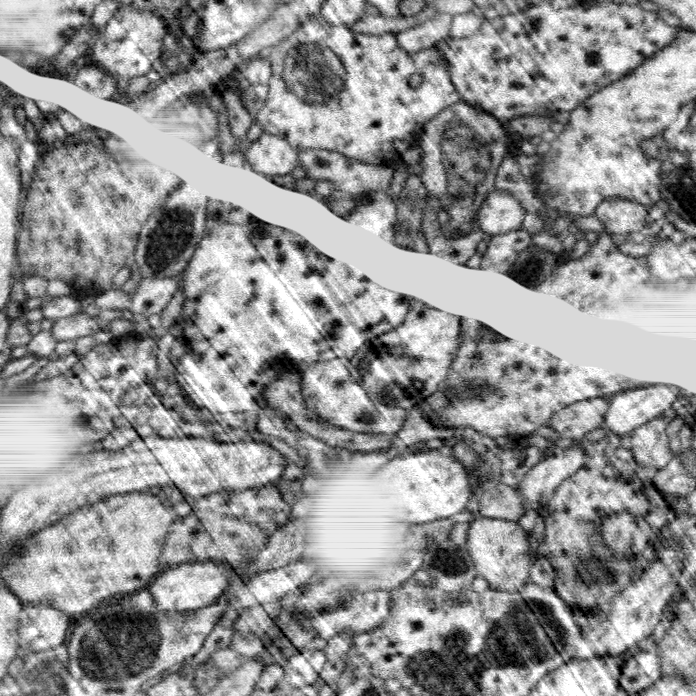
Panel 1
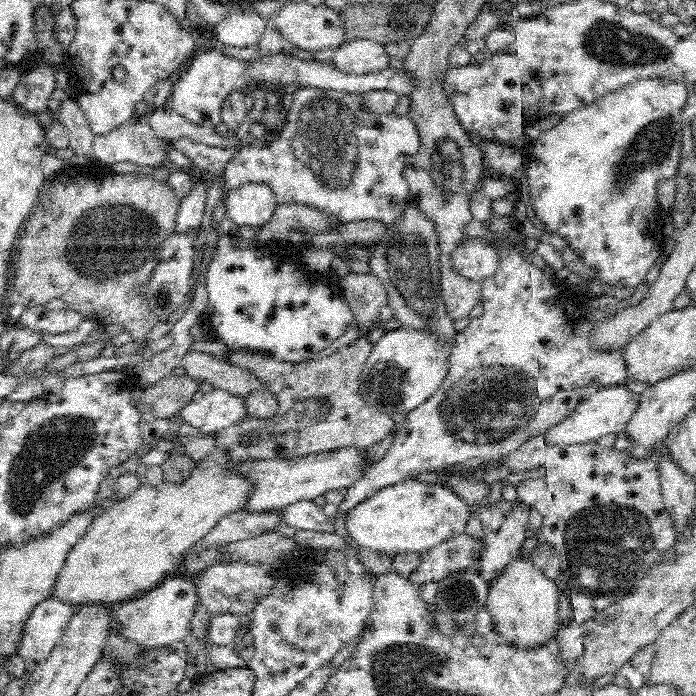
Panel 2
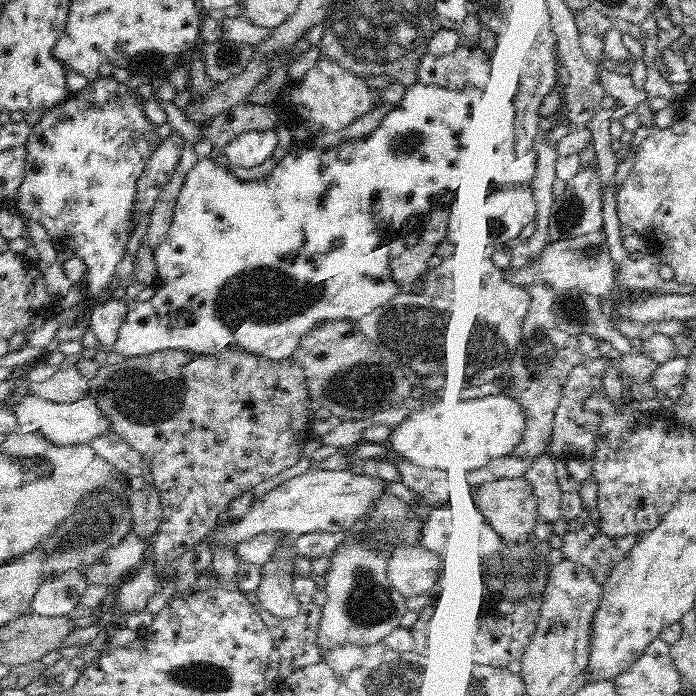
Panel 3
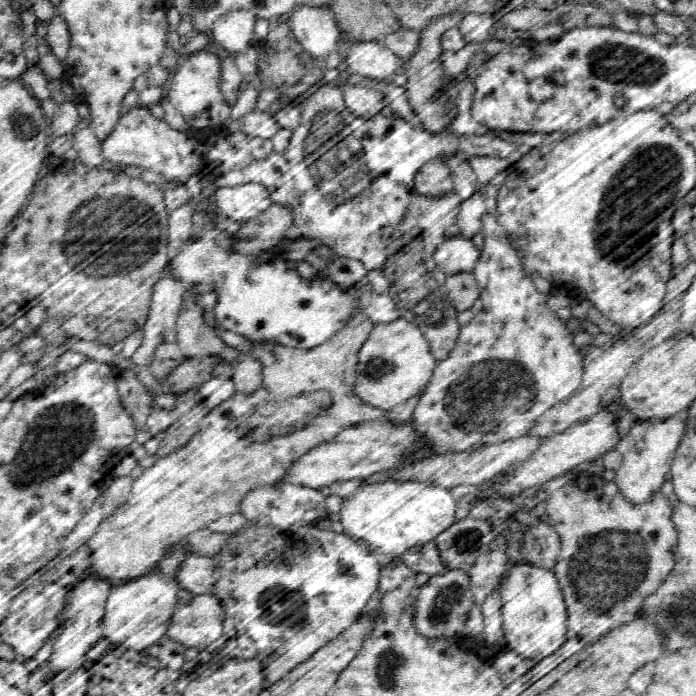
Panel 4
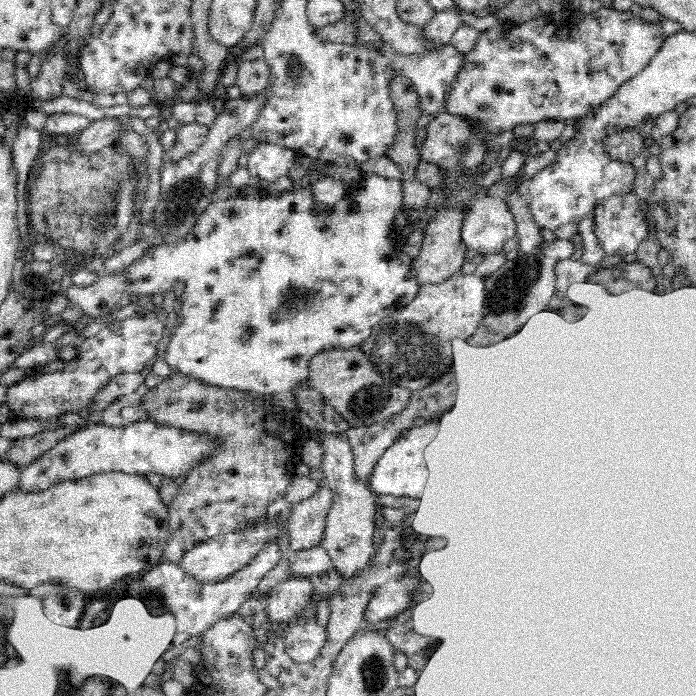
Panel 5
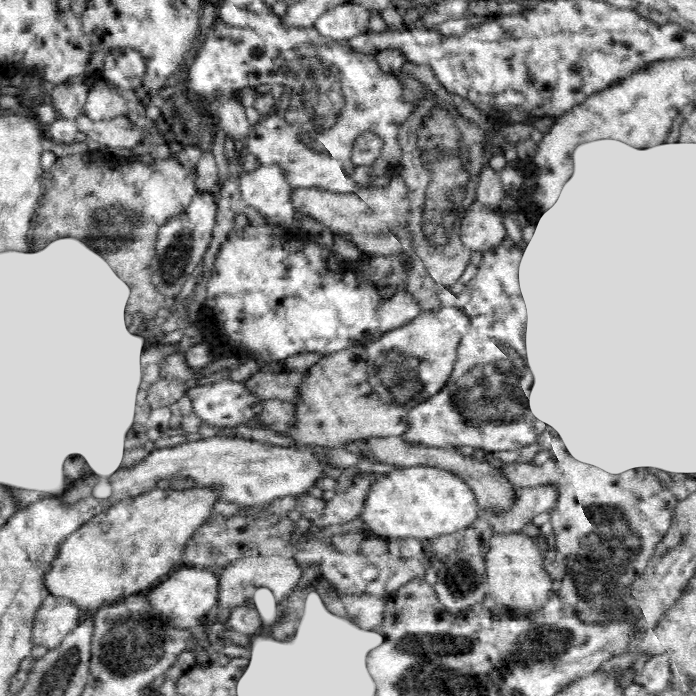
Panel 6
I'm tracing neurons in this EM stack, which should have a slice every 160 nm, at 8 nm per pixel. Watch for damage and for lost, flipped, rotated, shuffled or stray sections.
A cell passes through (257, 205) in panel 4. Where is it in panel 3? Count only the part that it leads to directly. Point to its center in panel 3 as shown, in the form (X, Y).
(253, 148)

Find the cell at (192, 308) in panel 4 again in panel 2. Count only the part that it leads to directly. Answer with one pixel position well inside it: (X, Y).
(219, 373)

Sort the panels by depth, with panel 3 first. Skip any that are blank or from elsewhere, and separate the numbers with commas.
3, 5, 1, 6, 2, 4

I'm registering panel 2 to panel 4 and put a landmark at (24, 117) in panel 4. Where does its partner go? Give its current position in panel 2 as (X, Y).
(26, 132)

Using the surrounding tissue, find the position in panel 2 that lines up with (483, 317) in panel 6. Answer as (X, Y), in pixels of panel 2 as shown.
(492, 343)

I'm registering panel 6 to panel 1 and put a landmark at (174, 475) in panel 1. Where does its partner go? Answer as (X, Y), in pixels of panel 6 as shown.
(186, 474)

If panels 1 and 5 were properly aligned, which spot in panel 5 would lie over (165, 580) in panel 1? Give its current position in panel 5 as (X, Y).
(172, 564)

